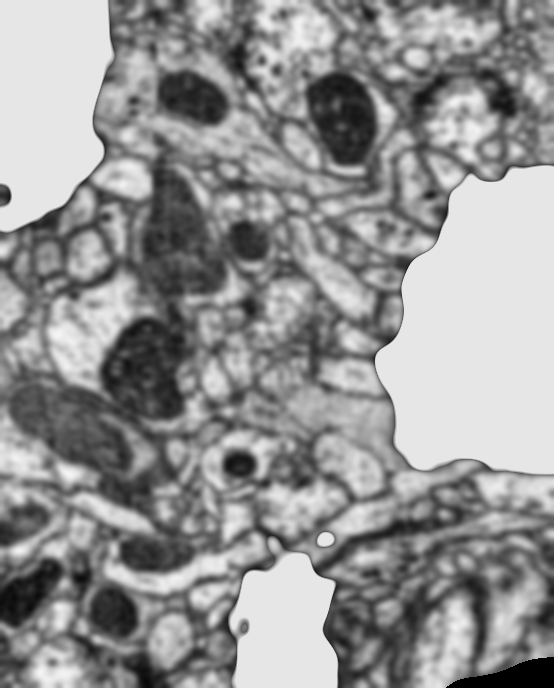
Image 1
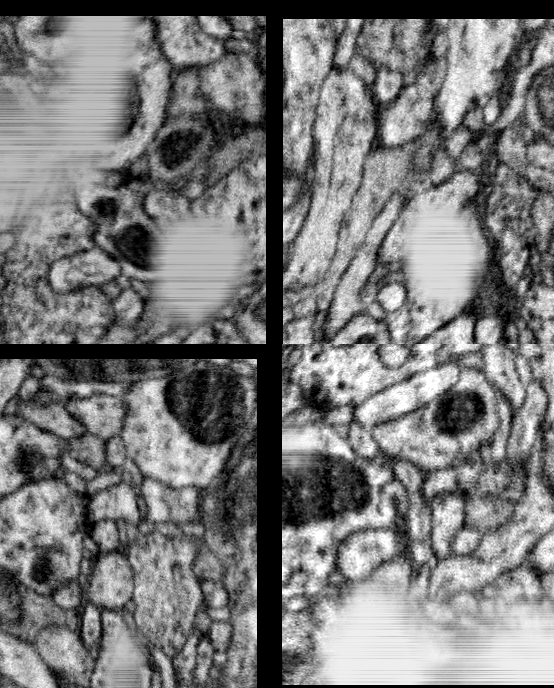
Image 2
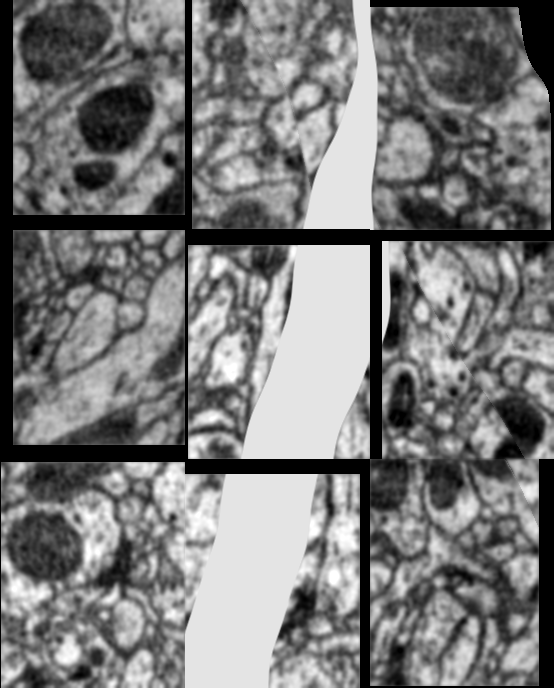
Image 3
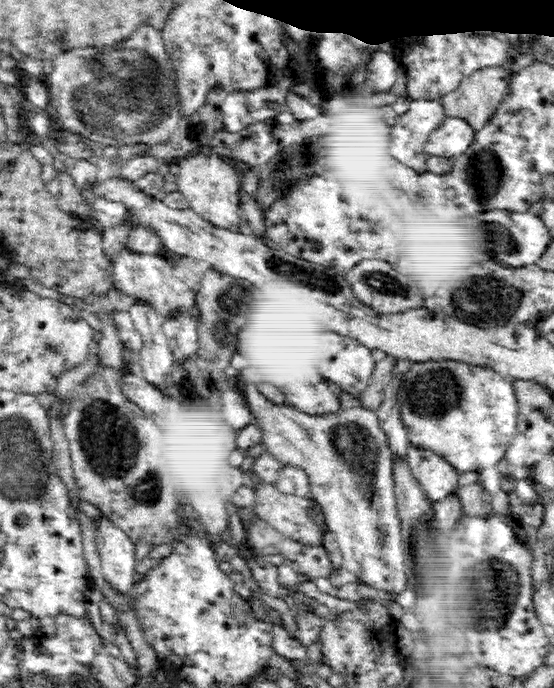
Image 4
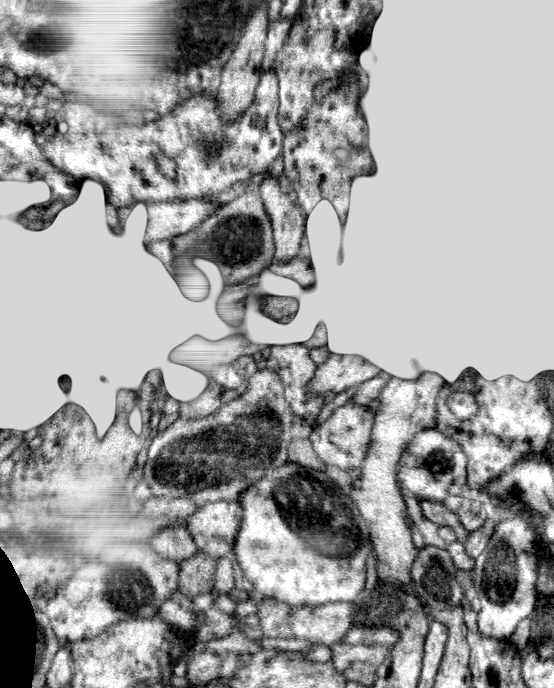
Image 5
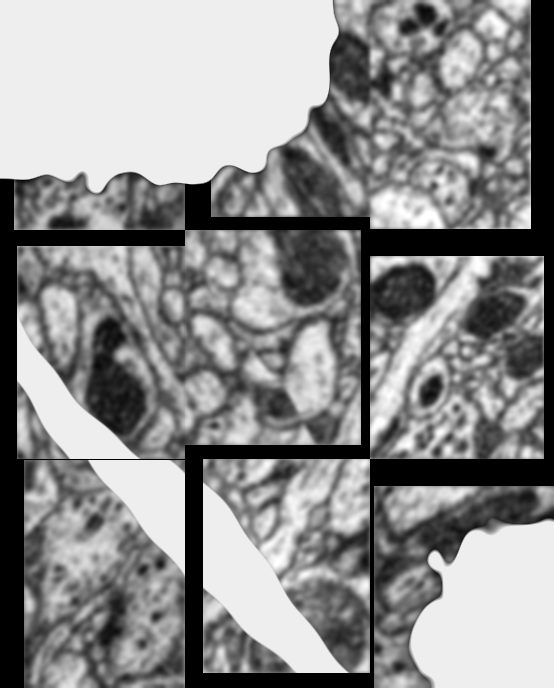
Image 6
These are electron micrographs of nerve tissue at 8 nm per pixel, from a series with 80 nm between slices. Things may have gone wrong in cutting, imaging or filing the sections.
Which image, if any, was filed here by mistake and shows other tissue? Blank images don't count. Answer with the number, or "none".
none

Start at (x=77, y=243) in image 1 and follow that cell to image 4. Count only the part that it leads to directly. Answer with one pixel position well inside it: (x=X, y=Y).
(x=436, y=476)

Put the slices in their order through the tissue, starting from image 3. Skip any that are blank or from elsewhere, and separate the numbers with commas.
3, 4, 6, 5, 2, 1

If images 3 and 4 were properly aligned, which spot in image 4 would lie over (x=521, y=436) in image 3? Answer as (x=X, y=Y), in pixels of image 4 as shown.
(x=495, y=169)

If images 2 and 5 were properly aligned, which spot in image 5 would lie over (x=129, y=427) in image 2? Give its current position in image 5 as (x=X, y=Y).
(x=234, y=542)

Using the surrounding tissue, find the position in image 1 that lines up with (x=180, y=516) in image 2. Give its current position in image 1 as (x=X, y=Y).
(x=23, y=366)

